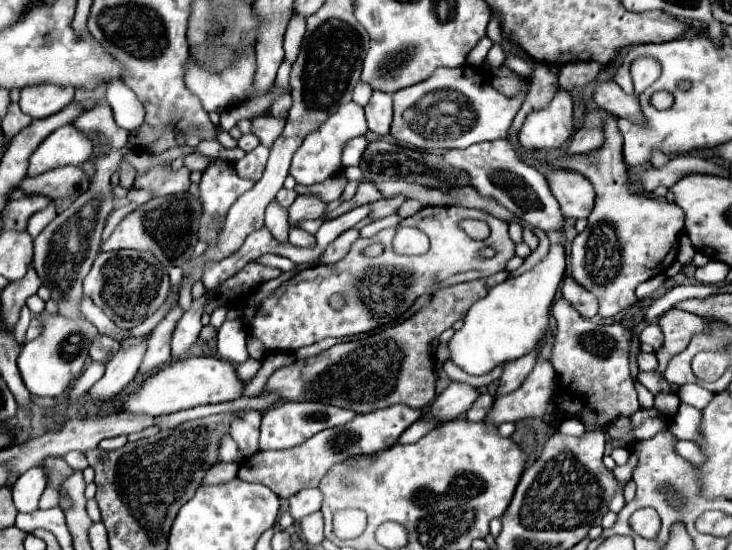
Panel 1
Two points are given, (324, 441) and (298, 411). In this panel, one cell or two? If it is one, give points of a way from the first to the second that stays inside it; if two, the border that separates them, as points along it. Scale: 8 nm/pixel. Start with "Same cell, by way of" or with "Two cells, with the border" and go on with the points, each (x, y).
Two cells, with the border (259, 451), (279, 451), (294, 448), (327, 428), (345, 425), (356, 416), (356, 413)

